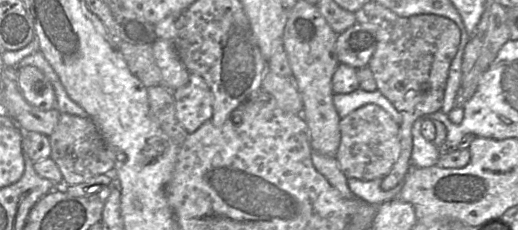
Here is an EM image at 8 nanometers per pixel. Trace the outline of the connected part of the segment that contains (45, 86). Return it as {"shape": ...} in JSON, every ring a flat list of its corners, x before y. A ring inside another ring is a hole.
{"shape":[[34,66,18,70,18,87,24,99,32,106,48,111,56,109,56,95,51,82]]}

